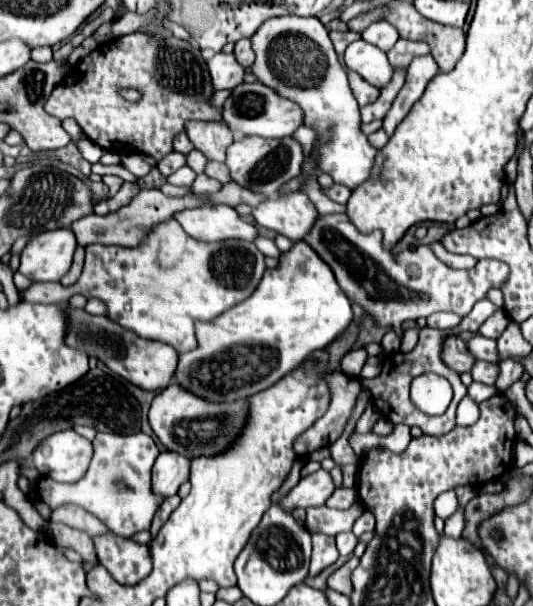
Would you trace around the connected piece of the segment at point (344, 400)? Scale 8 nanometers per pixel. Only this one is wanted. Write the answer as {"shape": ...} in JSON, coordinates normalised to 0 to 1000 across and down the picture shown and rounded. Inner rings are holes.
{"shape":[[[638,614],[638,617],[615,620],[615,634],[623,640],[619,673],[582,710],[574,710],[567,719],[559,719],[559,726],[552,733],[552,743],[559,752],[578,752],[589,743],[627,733],[642,719],[642,713],[664,680],[672,650],[679,644],[675,630],[668,624],[657,624]]]}

